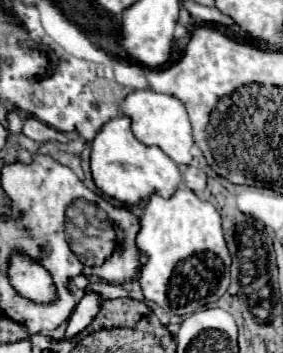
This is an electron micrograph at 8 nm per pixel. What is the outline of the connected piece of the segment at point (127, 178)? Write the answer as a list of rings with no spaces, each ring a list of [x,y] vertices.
[[[125,115],[107,121],[91,141],[91,175],[107,197],[125,205],[145,201],[151,193],[169,197],[181,183],[179,167],[159,147],[147,147],[137,141],[131,133],[131,119]]]

